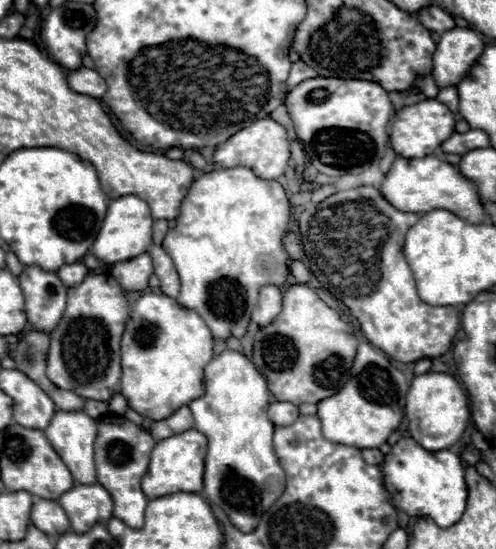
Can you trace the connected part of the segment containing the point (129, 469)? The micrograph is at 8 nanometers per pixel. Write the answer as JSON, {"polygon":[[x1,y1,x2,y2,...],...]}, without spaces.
{"polygon":[[110,413,98,419,98,437,94,441,94,463,98,481,108,489,108,493,112,493,112,515,134,529,140,529,140,525,144,525,144,509,148,505,148,499,140,489,140,477,144,475,144,469,148,469,148,457,154,445,156,441,150,437,150,433,122,415]]}

